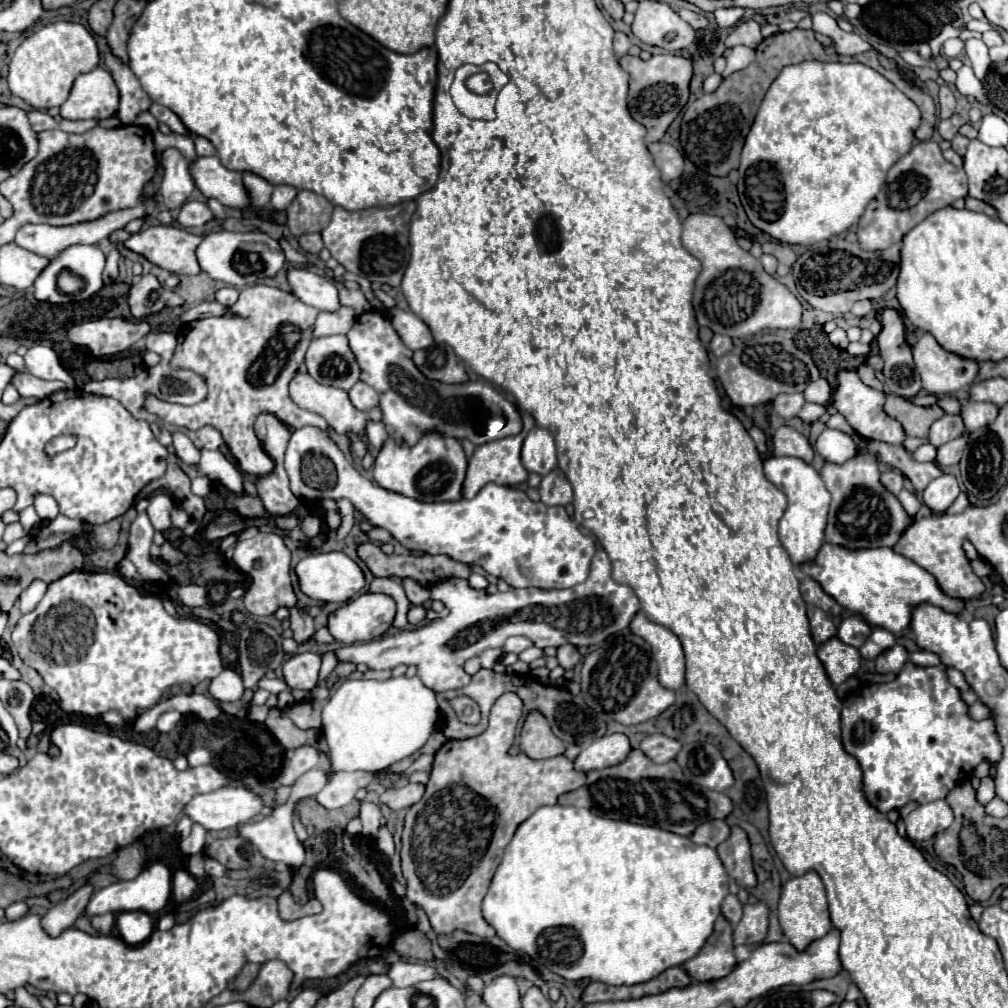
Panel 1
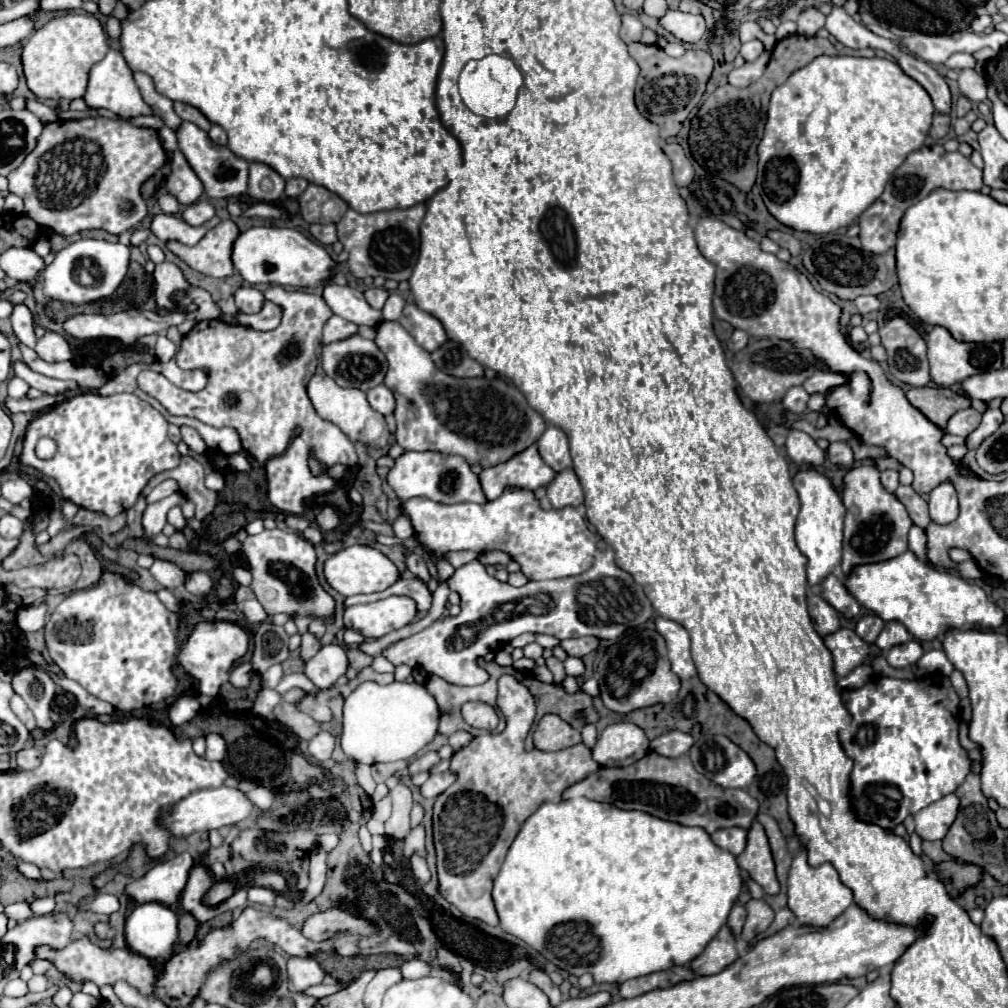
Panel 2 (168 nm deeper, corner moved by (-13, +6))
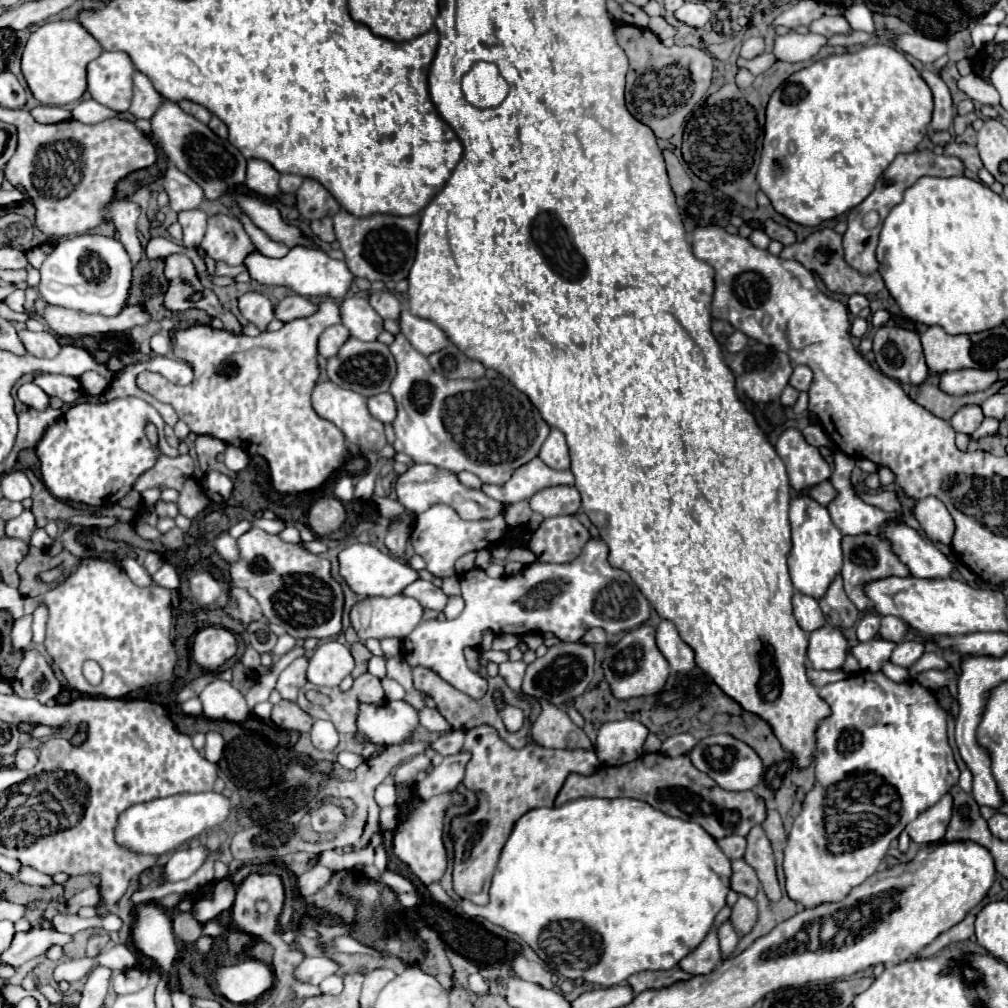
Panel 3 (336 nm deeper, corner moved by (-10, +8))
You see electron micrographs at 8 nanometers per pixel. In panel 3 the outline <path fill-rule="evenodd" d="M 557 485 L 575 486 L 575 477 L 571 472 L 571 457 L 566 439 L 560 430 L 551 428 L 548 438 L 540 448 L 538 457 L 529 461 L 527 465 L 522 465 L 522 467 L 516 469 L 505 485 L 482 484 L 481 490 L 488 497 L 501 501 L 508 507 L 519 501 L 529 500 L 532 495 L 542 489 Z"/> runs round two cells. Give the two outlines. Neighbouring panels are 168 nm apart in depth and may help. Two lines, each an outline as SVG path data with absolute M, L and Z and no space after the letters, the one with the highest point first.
M551 428L538 457L551 469L571 470L569 447L563 433L558 429Z
M539 457L527 465L516 469L505 485L482 484L484 494L504 505L510 506L519 501L529 500L532 495L557 485L575 486L575 477L571 470L556 470L545 465Z

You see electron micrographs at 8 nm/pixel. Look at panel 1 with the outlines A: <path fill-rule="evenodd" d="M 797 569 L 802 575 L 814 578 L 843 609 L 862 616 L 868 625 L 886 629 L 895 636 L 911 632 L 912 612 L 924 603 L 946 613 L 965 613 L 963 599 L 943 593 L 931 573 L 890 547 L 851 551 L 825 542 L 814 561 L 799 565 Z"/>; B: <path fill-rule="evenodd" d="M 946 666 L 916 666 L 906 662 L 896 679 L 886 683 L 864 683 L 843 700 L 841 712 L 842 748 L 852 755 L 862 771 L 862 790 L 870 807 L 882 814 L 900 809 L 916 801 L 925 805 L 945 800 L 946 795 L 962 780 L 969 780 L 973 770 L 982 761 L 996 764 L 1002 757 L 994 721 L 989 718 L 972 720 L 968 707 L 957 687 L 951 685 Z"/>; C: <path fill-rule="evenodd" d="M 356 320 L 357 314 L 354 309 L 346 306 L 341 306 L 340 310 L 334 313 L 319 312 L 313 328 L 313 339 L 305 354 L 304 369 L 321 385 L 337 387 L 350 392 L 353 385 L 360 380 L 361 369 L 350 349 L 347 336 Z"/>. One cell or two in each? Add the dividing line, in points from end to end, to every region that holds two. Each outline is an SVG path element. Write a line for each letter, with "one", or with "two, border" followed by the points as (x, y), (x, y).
A: one
B: one
C: two, border (346, 334), (329, 334), (313, 338)

